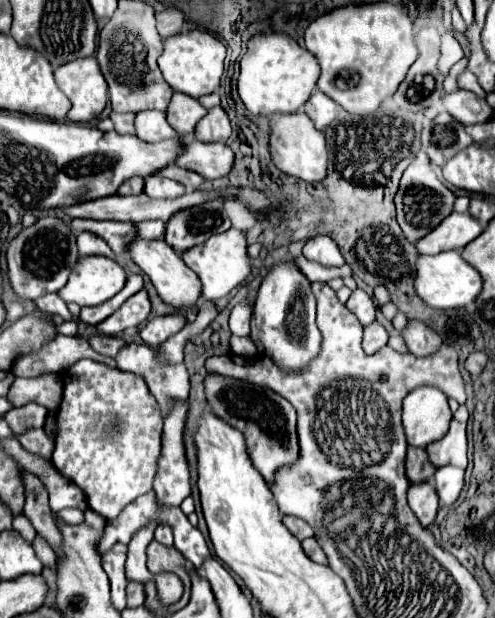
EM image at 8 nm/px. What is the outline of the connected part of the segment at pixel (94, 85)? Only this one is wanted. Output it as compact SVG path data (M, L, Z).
M95 56L73 60L55 68L55 82L71 100L67 120L89 122L103 112L107 104L107 82Z

